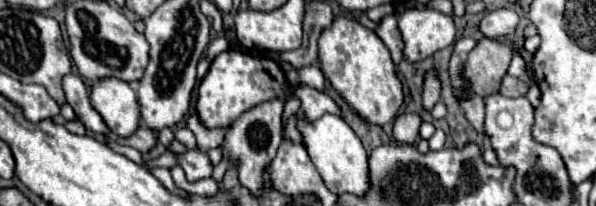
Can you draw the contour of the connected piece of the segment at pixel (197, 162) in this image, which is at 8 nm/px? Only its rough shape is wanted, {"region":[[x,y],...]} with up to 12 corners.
{"region":[[200,149],[178,153],[188,181],[210,177],[210,157]]}

